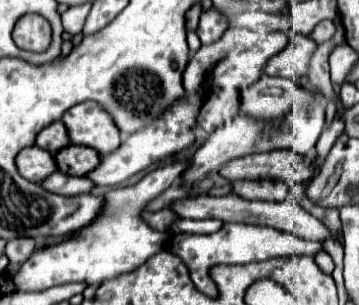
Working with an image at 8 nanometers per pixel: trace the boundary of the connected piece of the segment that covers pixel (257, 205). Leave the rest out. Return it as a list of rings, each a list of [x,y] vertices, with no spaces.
[[[235,193],[223,195],[223,197],[197,197],[197,199],[179,199],[171,205],[171,209],[179,217],[187,219],[221,219],[223,223],[247,223],[247,225],[265,225],[281,231],[289,231],[297,237],[303,239],[313,239],[313,241],[325,241],[329,237],[327,227],[309,215],[305,209],[301,209],[293,199],[287,201],[247,201]]]

